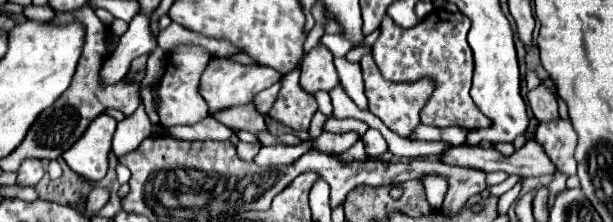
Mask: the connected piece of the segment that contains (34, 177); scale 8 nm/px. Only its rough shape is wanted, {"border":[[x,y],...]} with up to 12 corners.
{"border":[[24,160],[16,184],[22,188],[38,184],[44,176],[40,160]]}

